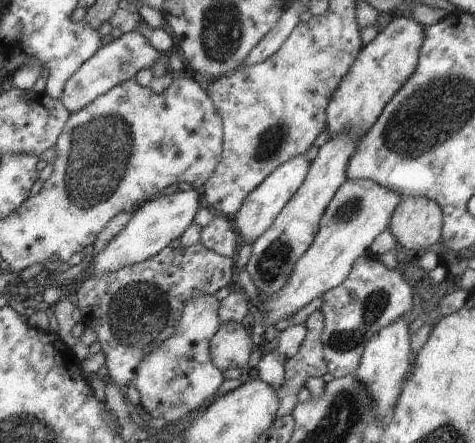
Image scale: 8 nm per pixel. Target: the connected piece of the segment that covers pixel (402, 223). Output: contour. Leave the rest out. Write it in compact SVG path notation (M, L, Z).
M405 196L393 211L389 231L396 237L399 247L418 251L441 242L442 224L443 213L435 201L422 196Z

